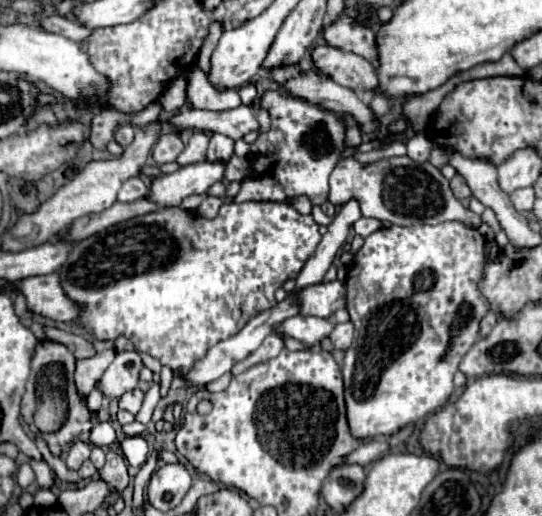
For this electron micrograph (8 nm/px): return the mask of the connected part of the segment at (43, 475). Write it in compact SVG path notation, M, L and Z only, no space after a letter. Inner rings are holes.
M31 460L30 465L35 473L36 482L40 487L50 488L54 484L54 474L44 460Z

